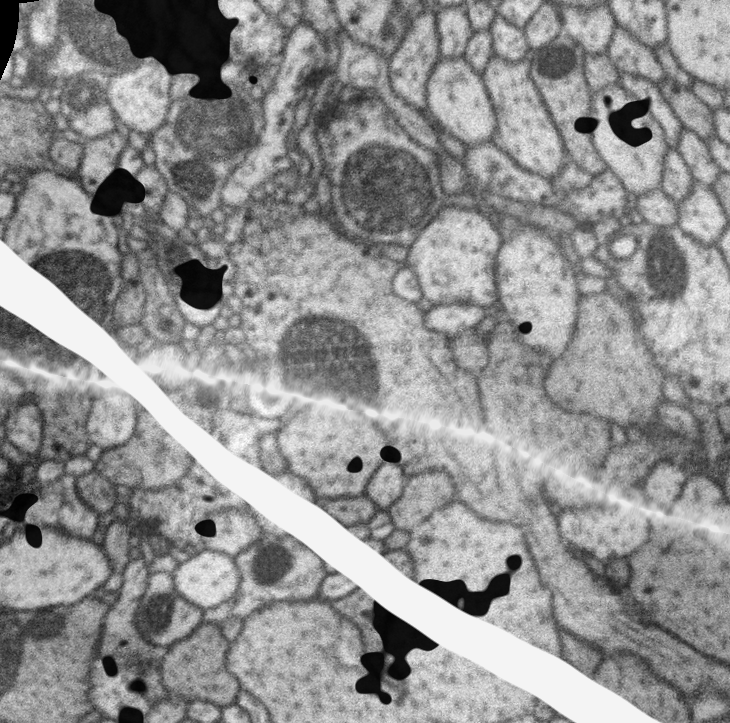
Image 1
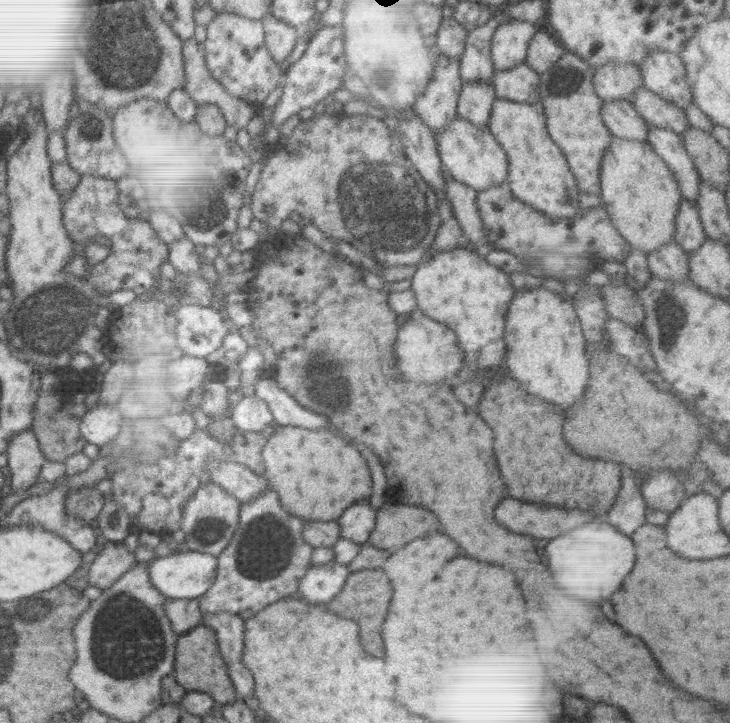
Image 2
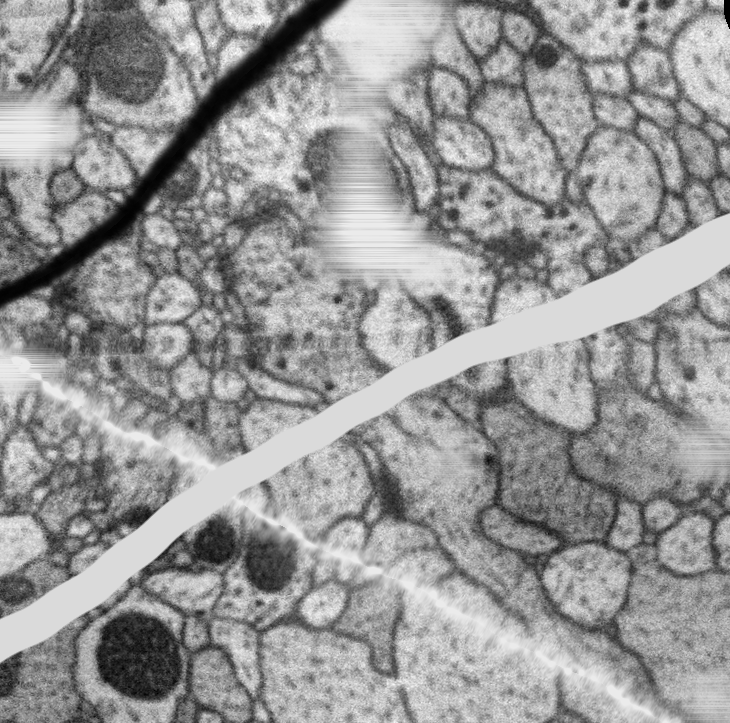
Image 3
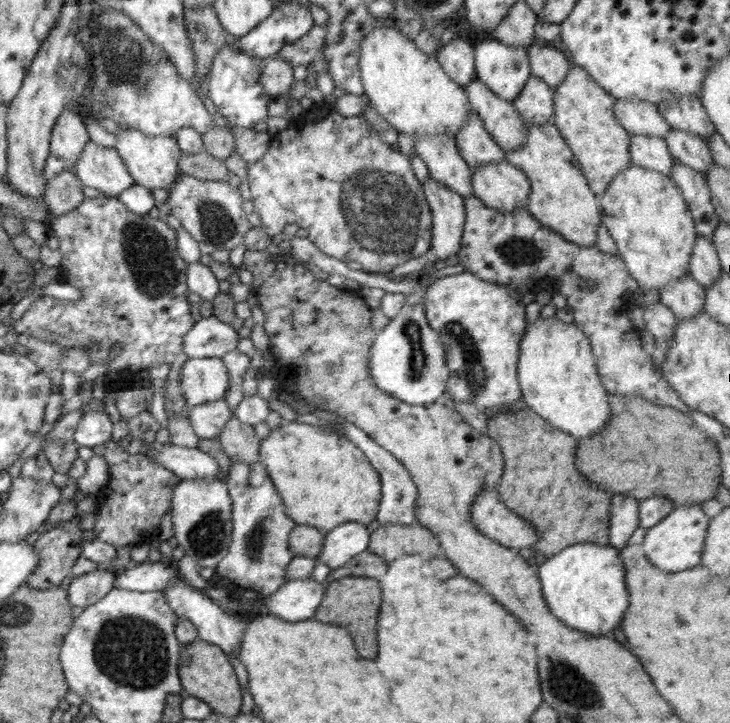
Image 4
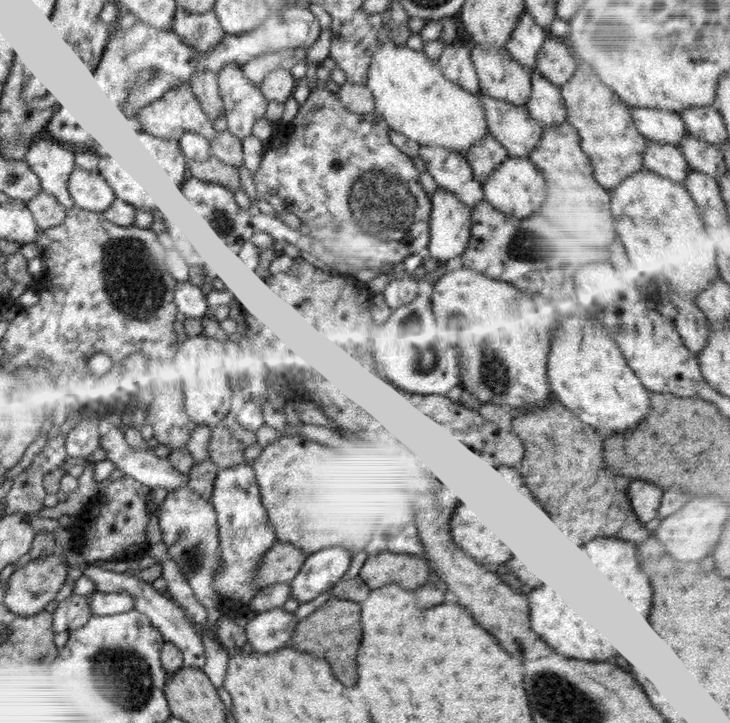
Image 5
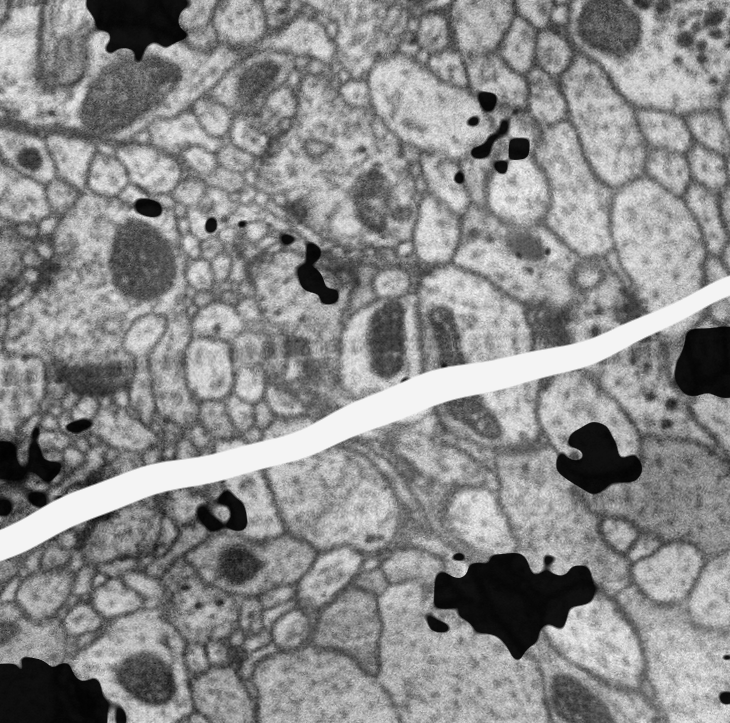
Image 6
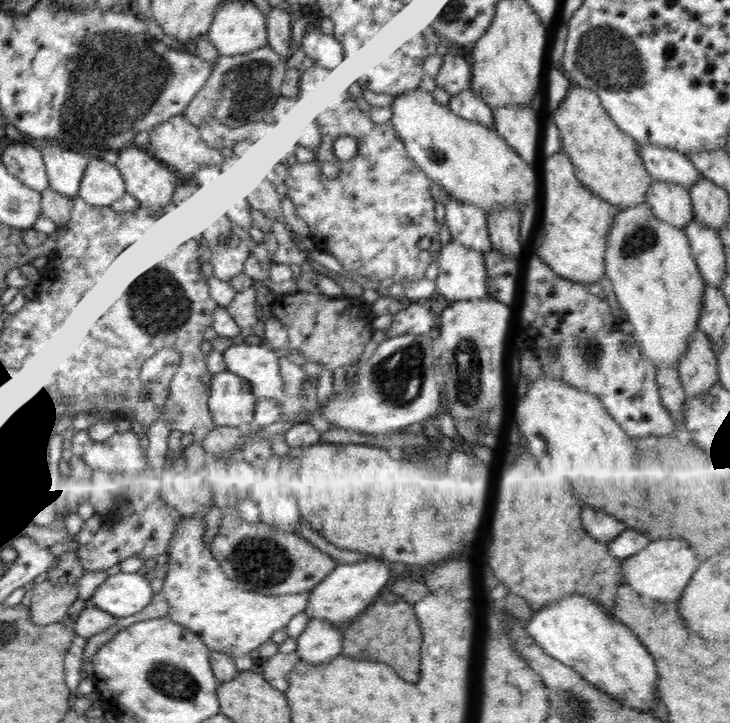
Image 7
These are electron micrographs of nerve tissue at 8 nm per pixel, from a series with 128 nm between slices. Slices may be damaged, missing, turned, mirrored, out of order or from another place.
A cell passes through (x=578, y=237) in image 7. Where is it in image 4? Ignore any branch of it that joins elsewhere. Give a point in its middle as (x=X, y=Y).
(x=560, y=199)

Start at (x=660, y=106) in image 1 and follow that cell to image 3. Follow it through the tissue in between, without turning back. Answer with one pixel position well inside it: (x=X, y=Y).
(x=668, y=155)

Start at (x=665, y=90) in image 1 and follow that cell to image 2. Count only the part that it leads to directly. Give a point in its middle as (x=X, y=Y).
(x=713, y=162)

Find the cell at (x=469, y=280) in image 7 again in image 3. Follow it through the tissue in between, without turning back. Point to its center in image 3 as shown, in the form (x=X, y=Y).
(x=423, y=175)

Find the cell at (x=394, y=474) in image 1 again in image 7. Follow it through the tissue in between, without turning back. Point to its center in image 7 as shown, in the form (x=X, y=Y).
(x=351, y=588)

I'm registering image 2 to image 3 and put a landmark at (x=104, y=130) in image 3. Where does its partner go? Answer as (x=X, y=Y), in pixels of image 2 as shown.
(x=100, y=123)

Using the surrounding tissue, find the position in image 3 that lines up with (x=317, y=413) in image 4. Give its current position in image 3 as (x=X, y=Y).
(x=294, y=387)

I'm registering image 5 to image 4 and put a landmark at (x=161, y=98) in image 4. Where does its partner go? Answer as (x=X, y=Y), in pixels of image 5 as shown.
(x=164, y=89)

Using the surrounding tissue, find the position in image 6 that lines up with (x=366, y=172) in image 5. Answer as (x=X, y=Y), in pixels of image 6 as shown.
(x=359, y=163)

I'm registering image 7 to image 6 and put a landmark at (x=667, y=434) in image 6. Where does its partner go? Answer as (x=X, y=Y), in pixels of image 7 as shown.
(x=644, y=426)

